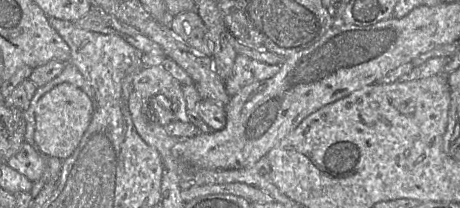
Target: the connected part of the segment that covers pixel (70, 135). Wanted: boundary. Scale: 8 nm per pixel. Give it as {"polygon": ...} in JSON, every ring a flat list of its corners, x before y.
{"polygon":[[70,83,57,85,42,96,36,107,34,140,38,151,61,160,71,156,89,127,92,115,92,101,81,88]]}

